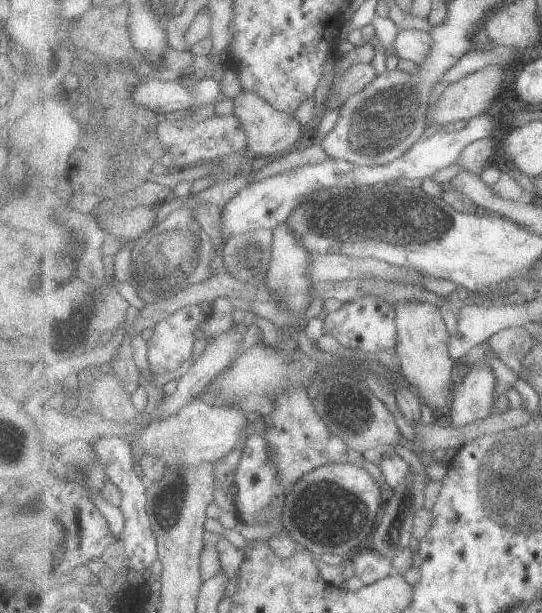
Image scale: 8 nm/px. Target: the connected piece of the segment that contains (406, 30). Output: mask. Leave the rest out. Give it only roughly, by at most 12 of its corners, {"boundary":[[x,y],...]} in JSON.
{"boundary":[[407,25],[396,35],[399,58],[422,65],[434,43],[431,32]]}

